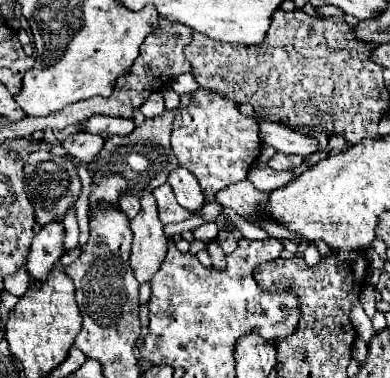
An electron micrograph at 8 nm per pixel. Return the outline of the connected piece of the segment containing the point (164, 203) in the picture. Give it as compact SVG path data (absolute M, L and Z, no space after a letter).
M162 184L162 188L156 188L154 192L156 204L158 204L158 216L162 224L172 224L172 222L182 222L192 216L192 212L186 212L174 198L174 192L170 184Z

